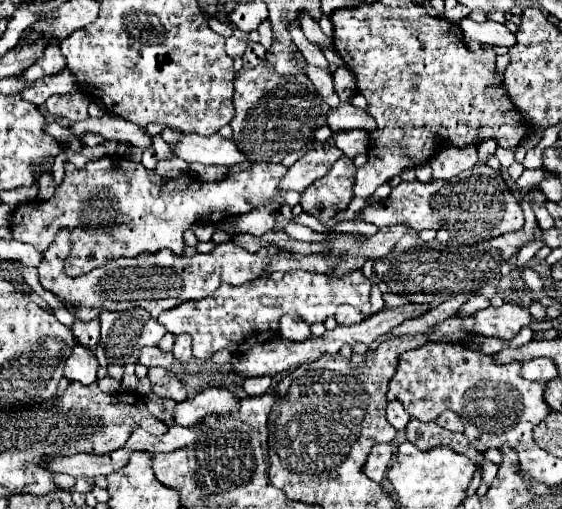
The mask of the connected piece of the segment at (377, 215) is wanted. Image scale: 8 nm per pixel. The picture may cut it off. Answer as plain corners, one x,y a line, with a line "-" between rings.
478,165
466,173
482,175
460,175
448,181
432,179
432,183
402,181
398,187
392,189
388,199
366,199
366,205
360,211
360,219
376,227
406,225
414,231
446,229
450,231
450,239
454,243
480,243
482,239
492,239
508,231
520,231
524,227
524,213
502,175
492,171
488,165

